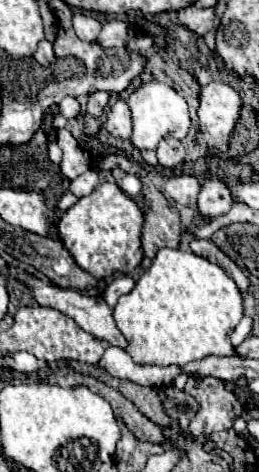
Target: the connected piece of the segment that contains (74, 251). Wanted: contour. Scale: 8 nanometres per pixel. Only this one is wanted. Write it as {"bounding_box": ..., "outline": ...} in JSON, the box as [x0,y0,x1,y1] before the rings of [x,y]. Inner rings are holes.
{"bounding_box":[57,181,143,279],"outline":[[[113,181],[97,185],[91,195],[81,197],[71,209],[67,209],[57,223],[65,249],[73,255],[75,263],[83,271],[91,273],[97,279],[109,279],[117,273],[129,275],[141,263],[141,227],[143,211]]]}

